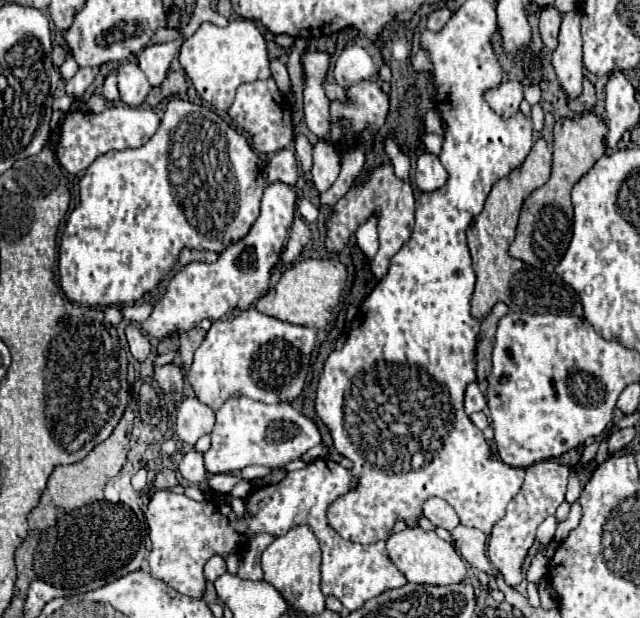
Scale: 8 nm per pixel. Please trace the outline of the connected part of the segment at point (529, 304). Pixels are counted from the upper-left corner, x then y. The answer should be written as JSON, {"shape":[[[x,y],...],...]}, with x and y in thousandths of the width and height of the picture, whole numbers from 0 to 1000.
{"shape":[[[839,225],[830,238],[820,261],[795,280],[795,286],[786,286],[777,293],[758,325],[758,338],[742,351],[739,364],[730,371],[730,396],[739,419],[739,439],[745,448],[742,474],[736,484],[736,506],[739,513],[758,513],[767,497],[777,487],[786,487],[795,494],[798,503],[817,503],[817,506],[873,506],[873,510],[911,510],[908,487],[902,474],[877,455],[870,442],[842,442],[836,432],[820,429],[811,419],[802,419],[795,413],[795,396],[805,387],[805,367],[811,354],[814,332],[823,316],[830,316],[836,306],[855,296],[861,283],[861,244],[852,231],[852,225]]]}

